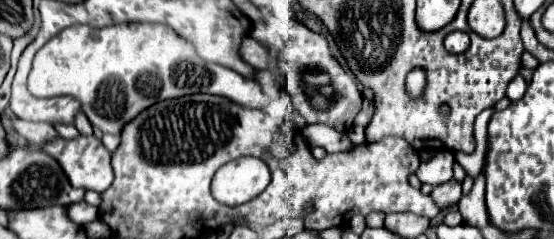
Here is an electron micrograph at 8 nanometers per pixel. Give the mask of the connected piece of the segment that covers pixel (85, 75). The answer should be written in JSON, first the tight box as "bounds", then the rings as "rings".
{"bounds":[28,22,268,134],"rings":[[[146,22],[116,24],[116,26],[106,26],[102,30],[92,26],[70,26],[62,30],[36,54],[30,76],[28,76],[28,90],[34,92],[36,98],[50,98],[50,96],[62,96],[62,94],[78,98],[82,112],[88,116],[88,120],[94,126],[98,126],[102,132],[110,132],[110,134],[120,134],[122,126],[128,124],[138,112],[142,112],[150,104],[158,100],[194,94],[194,92],[224,96],[228,100],[234,100],[240,106],[256,108],[256,110],[266,110],[268,106],[268,100],[256,80],[240,76],[238,72],[218,64],[208,66],[196,54],[192,42],[178,36],[166,24],[146,24]]]}

